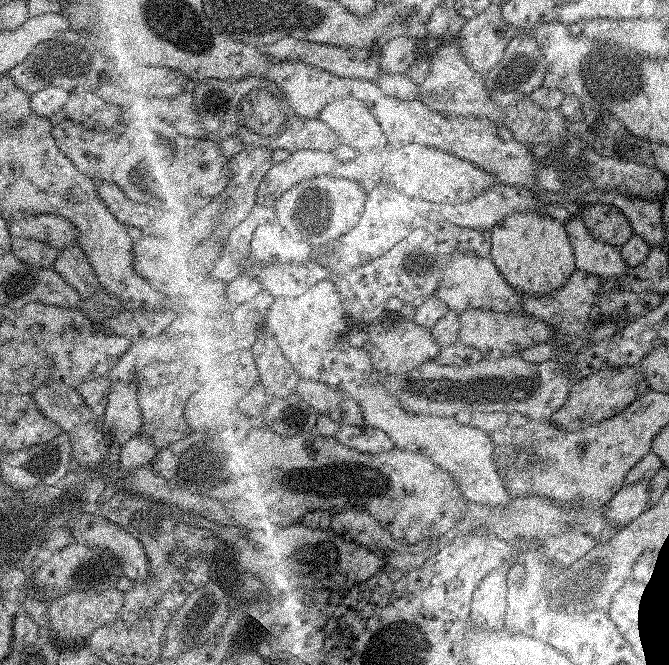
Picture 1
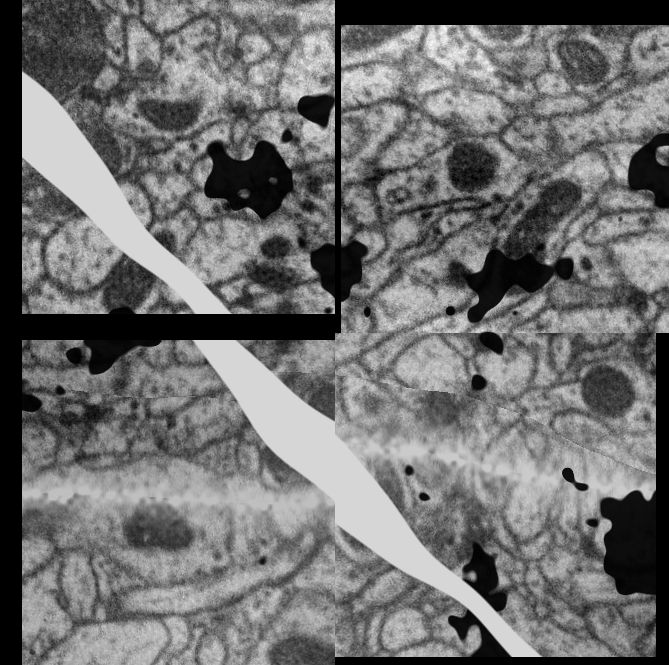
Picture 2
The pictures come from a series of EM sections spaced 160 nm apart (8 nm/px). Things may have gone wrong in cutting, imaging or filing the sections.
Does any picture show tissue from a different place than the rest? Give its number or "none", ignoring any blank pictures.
none

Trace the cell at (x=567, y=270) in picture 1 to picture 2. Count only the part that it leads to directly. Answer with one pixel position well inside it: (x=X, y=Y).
(x=79, y=255)

